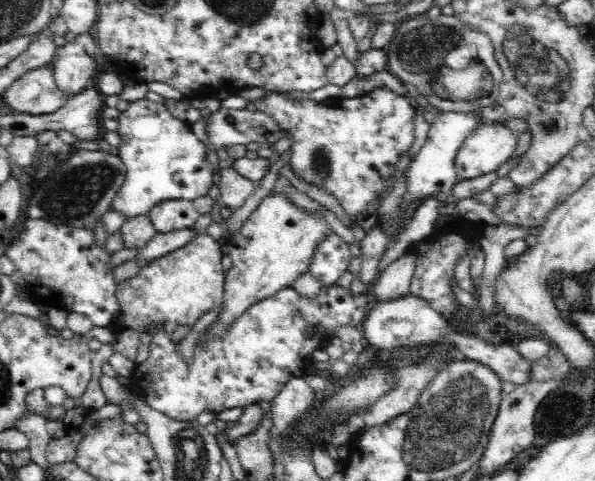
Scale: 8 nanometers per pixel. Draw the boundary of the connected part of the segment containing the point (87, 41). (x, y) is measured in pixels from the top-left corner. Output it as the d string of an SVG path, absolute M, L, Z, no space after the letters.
M88 31L56 48L52 58L55 83L69 97L85 89L100 72L100 64L95 60L95 49L95 39Z

